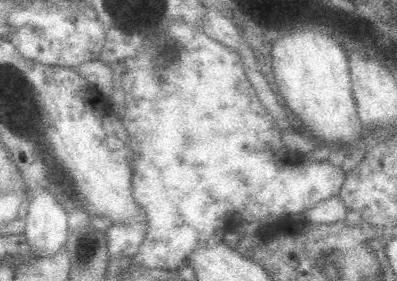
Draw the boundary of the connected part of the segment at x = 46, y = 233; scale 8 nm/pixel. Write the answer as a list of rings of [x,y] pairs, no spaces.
[[[39,189],[29,203],[25,219],[25,237],[33,253],[39,257],[53,257],[65,247],[71,231],[67,225],[67,211],[53,193]]]

